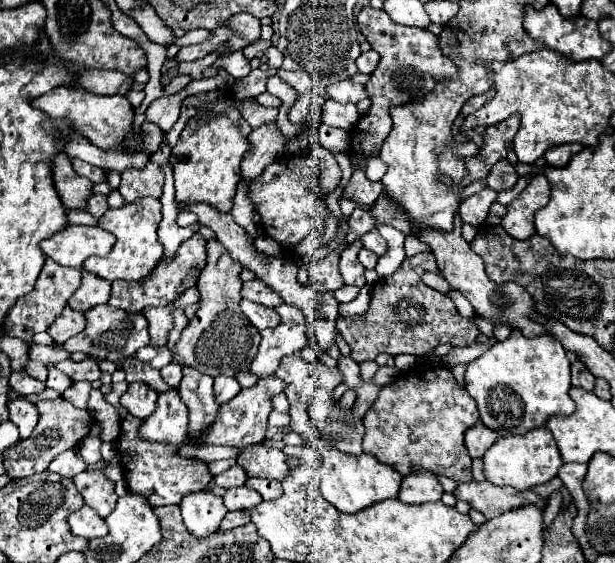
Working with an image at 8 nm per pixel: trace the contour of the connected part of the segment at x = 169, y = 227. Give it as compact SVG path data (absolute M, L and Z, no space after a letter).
M165 169L165 189L161 195L161 203L163 203L163 221L159 225L159 241L165 247L165 255L171 257L175 255L177 247L181 245L181 241L189 239L193 233L199 231L199 223L195 223L194 227L177 227L175 219L179 215L179 207L175 207L175 191L173 191L173 169Z

